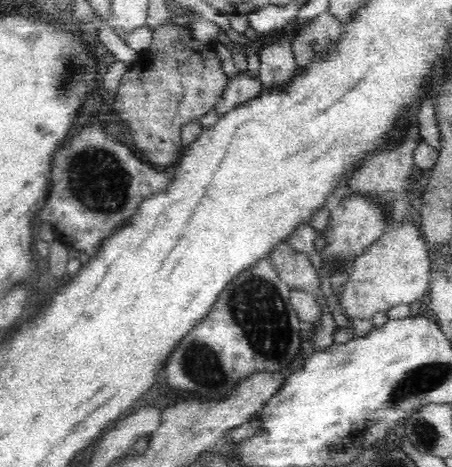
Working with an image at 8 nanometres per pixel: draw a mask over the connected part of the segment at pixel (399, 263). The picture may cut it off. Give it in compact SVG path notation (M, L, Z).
M411 218L396 220L380 240L357 258L344 286L345 292L338 299L339 305L349 320L370 321L377 312L386 313L394 306L420 301L428 291L431 270L431 258L421 228Z

